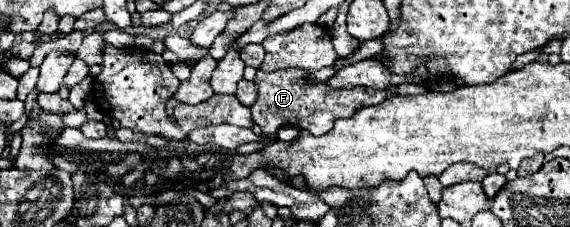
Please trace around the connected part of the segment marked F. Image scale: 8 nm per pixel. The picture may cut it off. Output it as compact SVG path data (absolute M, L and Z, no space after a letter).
M258 69L256 73L256 87L258 87L258 99L256 103L250 107L250 111L254 113L254 123L260 125L260 129L270 137L264 143L244 143L240 145L236 151L238 153L252 153L256 149L262 149L266 143L272 141L272 137L276 137L276 131L282 125L294 125L300 129L310 131L312 135L324 135L332 129L336 119L342 117L350 117L352 111L364 107L364 105L378 105L388 97L388 91L384 89L362 89L362 87L352 87L352 89L330 89L324 83L316 83L316 85L308 85L306 83L308 73L304 71L272 71L266 73L262 69Z

